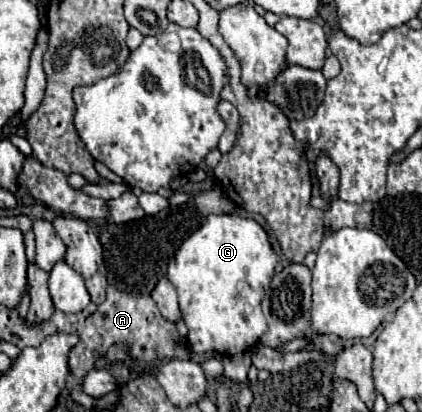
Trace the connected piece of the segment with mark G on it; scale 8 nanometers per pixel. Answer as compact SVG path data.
M209 215L205 225L183 241L167 269L167 277L179 293L179 305L189 329L187 339L191 351L237 355L253 349L259 343L259 337L267 329L261 301L265 296L265 289L271 283L277 263L279 255L275 253L269 235L255 219L243 219L237 215Z

